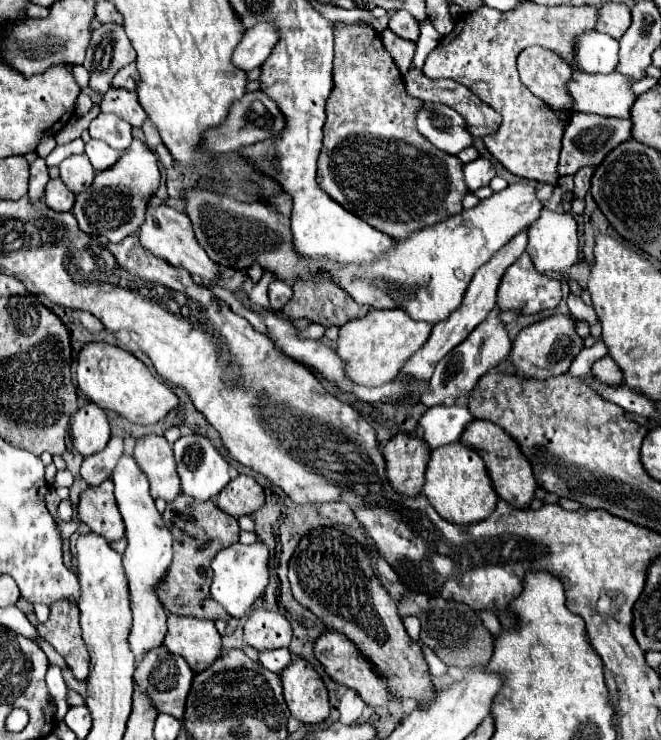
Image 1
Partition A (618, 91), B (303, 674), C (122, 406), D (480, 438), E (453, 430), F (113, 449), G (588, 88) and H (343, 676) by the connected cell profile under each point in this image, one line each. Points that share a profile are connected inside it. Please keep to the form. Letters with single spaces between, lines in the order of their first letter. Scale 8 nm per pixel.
A G
B
C
D
E
F
H

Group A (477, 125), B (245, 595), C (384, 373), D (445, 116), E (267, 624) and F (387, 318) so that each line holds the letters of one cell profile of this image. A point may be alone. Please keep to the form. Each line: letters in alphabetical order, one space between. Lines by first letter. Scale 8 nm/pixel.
A
B
C F
D
E

